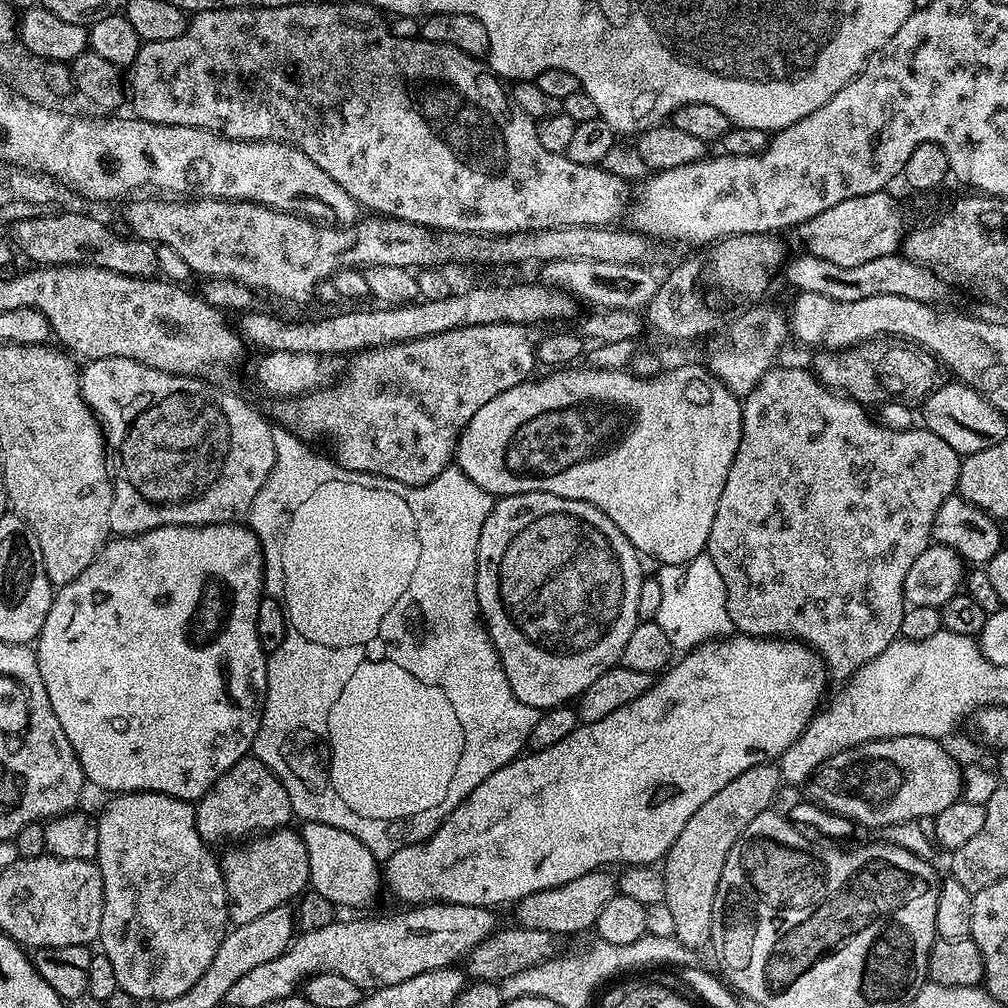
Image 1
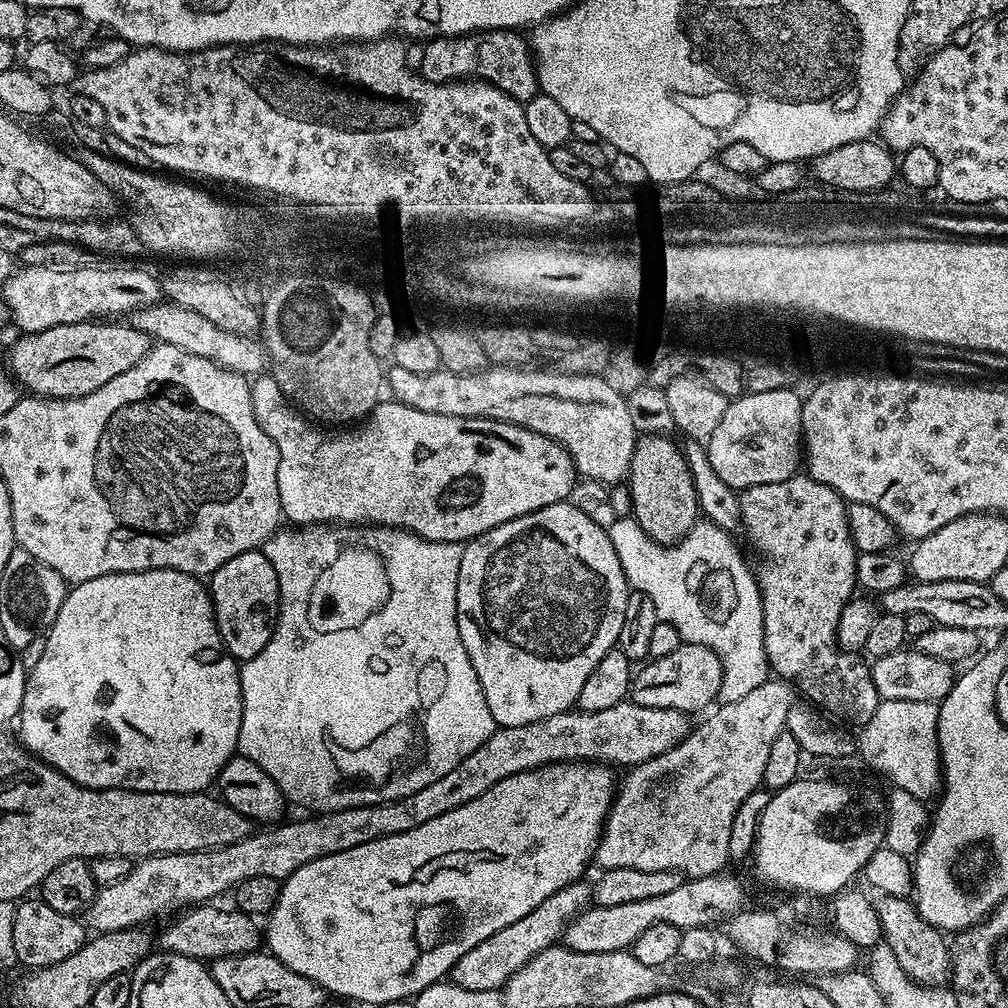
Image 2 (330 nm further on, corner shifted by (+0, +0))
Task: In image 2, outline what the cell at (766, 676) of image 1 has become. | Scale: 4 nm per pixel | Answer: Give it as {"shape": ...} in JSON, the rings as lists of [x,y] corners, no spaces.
{"shape":[[[567,760],[564,764],[547,764],[522,774],[510,774],[510,778],[502,778],[502,782],[490,786],[486,794],[478,794],[474,802],[466,802],[458,806],[458,810],[450,810],[447,814],[438,814],[438,818],[430,818],[430,822],[414,826],[414,830],[390,834],[386,838],[374,838],[374,842],[342,850],[342,854],[326,854],[326,858],[314,858],[306,862],[306,866],[298,866],[294,874],[282,881],[278,902],[266,917],[267,951],[276,956],[278,962],[290,966],[290,970],[302,974],[302,978],[310,978],[310,982],[322,986],[333,997],[341,996],[344,1000],[357,1000],[360,1004],[376,1006],[399,1000],[411,1001],[419,992],[426,990],[426,986],[441,983],[451,973],[458,958],[466,954],[466,950],[478,946],[478,942],[490,938],[490,934],[498,934],[498,930],[518,922],[518,918],[526,918],[526,914],[542,906],[550,894],[558,894],[558,890],[577,883],[583,877],[580,875],[587,870],[588,863],[593,863],[600,837],[604,835],[604,822],[608,819],[608,810],[618,787],[617,777],[612,777],[612,772],[611,767],[603,764]]]}

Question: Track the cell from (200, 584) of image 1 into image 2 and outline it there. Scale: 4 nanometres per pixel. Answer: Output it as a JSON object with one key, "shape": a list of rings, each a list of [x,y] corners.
{"shape":[[[163,568],[162,570],[142,570],[141,572],[119,572],[118,574],[106,574],[102,578],[90,578],[81,584],[74,584],[69,587],[66,598],[62,602],[62,610],[58,610],[58,618],[54,618],[54,622],[48,628],[45,635],[46,650],[43,651],[43,657],[39,659],[38,666],[35,666],[32,672],[27,673],[24,682],[24,693],[22,694],[22,706],[20,707],[20,715],[18,717],[18,725],[20,724],[20,733],[18,739],[32,755],[45,760],[52,768],[57,768],[62,774],[66,774],[66,778],[70,778],[78,786],[83,788],[125,788],[127,792],[173,792],[179,796],[185,796],[191,792],[204,792],[211,789],[220,772],[226,766],[226,762],[230,762],[232,757],[238,752],[238,730],[242,730],[242,686],[240,685],[240,664],[226,650],[226,646],[222,642],[222,634],[216,625],[216,615],[214,614],[214,606],[212,605],[212,593],[209,585],[203,579],[191,576],[190,574],[182,574],[178,570],[170,570]]]}

